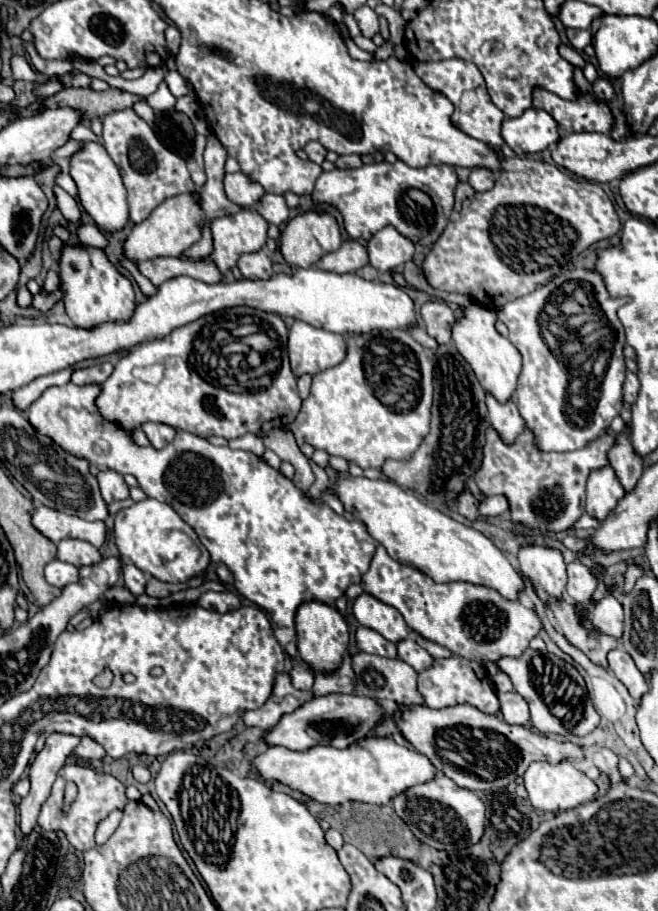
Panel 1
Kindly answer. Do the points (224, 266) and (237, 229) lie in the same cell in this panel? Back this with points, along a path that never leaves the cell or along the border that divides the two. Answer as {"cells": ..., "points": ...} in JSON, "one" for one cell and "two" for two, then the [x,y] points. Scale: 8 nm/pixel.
{"cells":"one","points":[[222,260],[219,237]]}

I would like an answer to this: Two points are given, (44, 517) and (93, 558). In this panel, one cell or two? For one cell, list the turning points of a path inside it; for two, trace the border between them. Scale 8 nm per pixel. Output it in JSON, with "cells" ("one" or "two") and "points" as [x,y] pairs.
{"cells":"two","points":[[56,545],[61,540],[72,538],[85,540],[85,542],[91,543],[93,546],[95,546],[95,548],[102,550]]}

